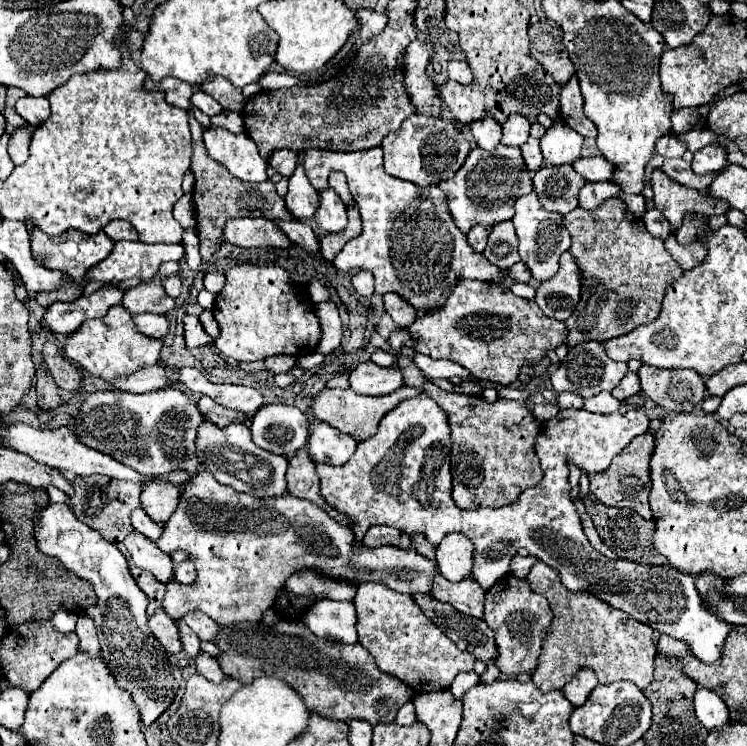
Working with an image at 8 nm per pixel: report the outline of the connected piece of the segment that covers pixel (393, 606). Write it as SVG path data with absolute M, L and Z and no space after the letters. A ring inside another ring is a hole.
M365 582L357 588L353 600L357 608L359 642L375 658L379 670L399 678L415 694L445 690L459 672L471 672L475 656L459 650L425 612L415 604L411 594L399 594L385 588L381 582Z

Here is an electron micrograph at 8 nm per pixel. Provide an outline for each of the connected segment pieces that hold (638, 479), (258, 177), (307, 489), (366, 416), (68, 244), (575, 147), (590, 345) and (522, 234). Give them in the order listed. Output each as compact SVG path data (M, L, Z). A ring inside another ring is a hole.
M645 432L641 436L635 436L631 440L631 444L617 456L613 458L611 466L603 472L597 474L589 474L589 482L591 482L591 494L603 502L605 506L623 506L623 508L631 508L635 510L639 516L643 516L645 520L651 520L651 508L647 502L649 490L651 490L651 480L649 480L649 460L655 448L655 440L651 436L651 432Z
M218 127L203 133L207 154L245 182L265 182L267 162L259 156L255 142L246 132L233 134Z
M301 448L299 452L295 452L295 456L289 458L287 484L289 484L287 486L289 494L293 494L297 498L305 498L305 500L317 504L319 508L323 508L333 519L345 526L348 525L346 516L336 511L323 500L323 496L319 492L319 476L315 472L315 462L307 454L305 448Z
M401 386L399 390L391 392L391 394L385 394L385 396L363 396L363 394L357 394L355 390L347 388L347 390L339 390L339 388L325 388L321 390L315 398L313 398L313 404L311 404L311 412L317 420L321 422L327 422L329 426L341 430L343 434L349 434L351 438L355 438L357 442L363 442L367 440L369 436L373 436L377 432L377 426L381 422L381 418L391 410L395 408L395 404L407 400L407 398L415 398L423 394L423 390L419 388L411 388L411 386Z
M33 228L31 248L33 248L33 254L43 260L45 268L59 270L59 272L67 274L67 276L63 276L63 282L57 290L39 292L39 296L35 296L37 304L47 308L53 302L73 302L75 298L79 298L83 294L83 288L87 284L85 274L89 272L89 268L93 268L95 264L99 264L101 260L105 260L111 254L113 240L107 238L107 234L103 230L99 230L97 234L85 234L85 232L79 232L79 230L69 230L69 232L63 232L61 236L47 236L39 228Z
M555 120L555 124L541 138L541 152L547 164L553 166L573 164L581 156L581 146L583 136L565 126L561 120Z
M595 340L570 348L566 357L573 357L573 362L569 359L561 362L558 369L550 376L553 390L557 393L575 392L581 398L591 398L603 390L613 390L621 382L621 378L627 374L627 364L611 360L605 354L601 342L595 342Z
M535 190L527 196L521 196L515 202L515 216L513 216L513 224L517 230L517 238L519 238L519 256L521 262L531 270L531 276L539 282L549 280L551 276L557 274L559 268L559 256L569 250L571 246L571 236L567 234L563 222L561 222L561 214L555 212L547 212L541 204L539 198L535 194Z

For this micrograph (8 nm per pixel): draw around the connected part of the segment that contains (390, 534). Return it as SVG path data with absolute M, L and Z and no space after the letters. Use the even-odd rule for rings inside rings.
M371 526L365 532L363 538L365 546L383 546L383 544L391 544L391 546L399 546L399 548L413 548L413 542L407 534L399 532L397 528L391 526Z

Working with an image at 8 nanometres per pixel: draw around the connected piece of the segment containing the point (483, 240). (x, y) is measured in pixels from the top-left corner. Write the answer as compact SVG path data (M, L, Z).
M475 226L475 228L469 232L467 240L469 240L469 246L471 246L475 252L483 252L485 246L487 246L487 228Z

